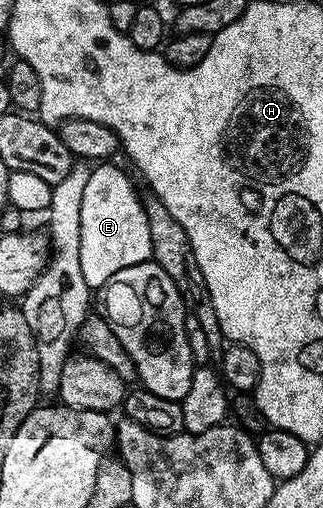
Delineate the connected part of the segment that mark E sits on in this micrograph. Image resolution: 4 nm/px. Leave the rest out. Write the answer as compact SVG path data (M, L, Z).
M114 163L95 164L88 175L80 208L80 266L86 284L91 291L101 290L116 271L136 267L153 256L146 206L143 198L138 198L129 175Z

